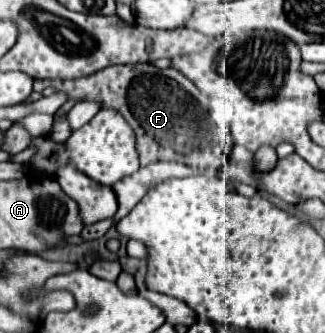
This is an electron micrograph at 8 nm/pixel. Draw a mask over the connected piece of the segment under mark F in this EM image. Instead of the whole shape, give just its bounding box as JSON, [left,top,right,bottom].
[33,63,231,169]

